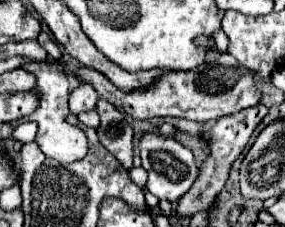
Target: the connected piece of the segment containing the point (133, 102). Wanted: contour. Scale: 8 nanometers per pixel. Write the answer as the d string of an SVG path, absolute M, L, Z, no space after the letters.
M220 54L216 62L204 62L202 66L198 66L198 70L188 70L186 74L164 74L162 78L158 78L158 82L154 82L154 86L150 86L150 90L134 90L132 94L118 90L104 74L84 66L78 70L78 80L94 86L100 98L112 102L116 108L136 120L174 116L196 122L212 122L222 116L236 114L244 108L258 106L262 98L262 90L254 82L250 70L234 62L230 54Z

